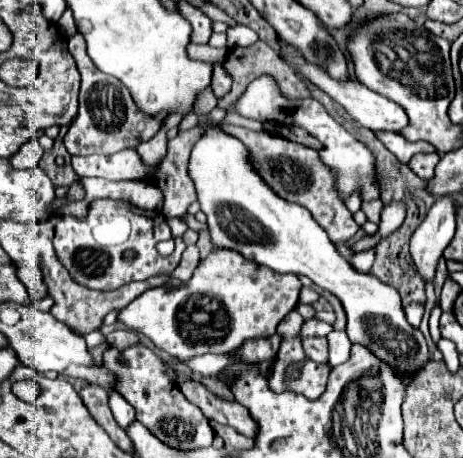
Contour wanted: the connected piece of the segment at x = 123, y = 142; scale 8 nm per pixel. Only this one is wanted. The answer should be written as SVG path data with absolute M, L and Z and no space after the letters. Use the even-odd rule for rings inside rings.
M81 34L69 38L69 52L75 58L77 68L81 72L79 114L65 136L65 146L71 156L91 156L91 154L111 156L125 148L137 148L141 142L151 140L159 132L167 116L143 116L143 112L135 108L129 90L119 80L99 72L99 68L91 64L91 58L87 56L87 44Z

